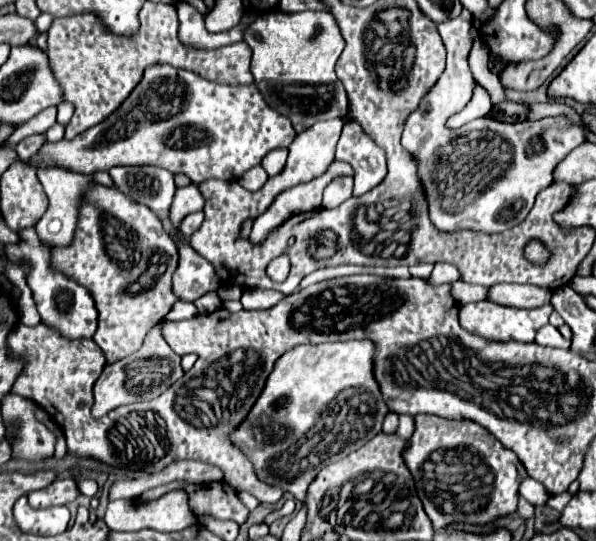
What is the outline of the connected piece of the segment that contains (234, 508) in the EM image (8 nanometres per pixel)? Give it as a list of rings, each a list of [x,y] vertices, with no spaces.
[[[184,480],[170,482],[166,486],[146,490],[138,502],[160,498],[170,490],[184,490],[188,494],[188,506],[194,516],[212,516],[212,518],[233,520],[236,523],[245,523],[249,510],[238,499],[238,494],[226,482],[210,482],[210,484],[188,484]]]

